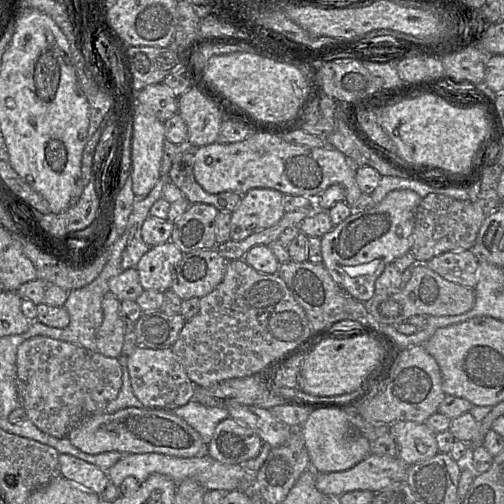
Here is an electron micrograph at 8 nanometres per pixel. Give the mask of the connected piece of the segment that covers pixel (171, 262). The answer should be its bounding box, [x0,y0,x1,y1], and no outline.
[136,240,183,290]

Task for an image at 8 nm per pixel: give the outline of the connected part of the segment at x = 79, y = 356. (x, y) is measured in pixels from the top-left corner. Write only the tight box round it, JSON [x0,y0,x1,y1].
[16,336,122,438]

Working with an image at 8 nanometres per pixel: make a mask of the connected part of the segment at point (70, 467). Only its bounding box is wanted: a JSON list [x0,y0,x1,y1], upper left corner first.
[59,454,108,495]

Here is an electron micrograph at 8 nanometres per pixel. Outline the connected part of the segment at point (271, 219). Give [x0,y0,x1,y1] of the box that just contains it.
[230,188,286,241]

